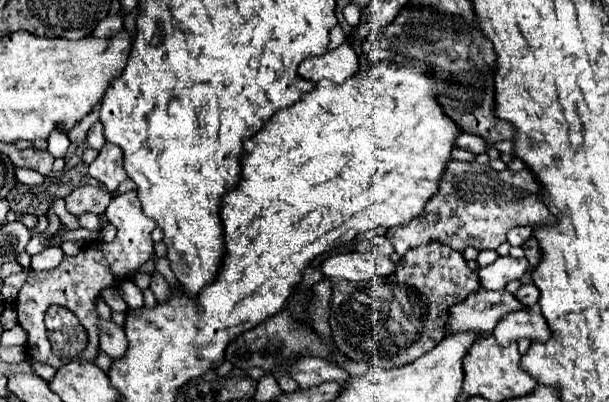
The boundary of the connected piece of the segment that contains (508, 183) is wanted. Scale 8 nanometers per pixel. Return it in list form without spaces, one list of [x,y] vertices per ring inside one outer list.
[[[451,160],[441,180],[441,188],[437,196],[429,200],[425,212],[413,218],[407,226],[389,228],[387,236],[399,256],[403,256],[409,248],[431,242],[441,242],[457,252],[463,252],[467,246],[477,250],[497,250],[499,244],[507,240],[507,232],[521,224],[531,228],[555,224],[555,216],[543,202],[541,182],[529,168],[521,172],[497,172],[491,166],[481,166],[477,162]]]

